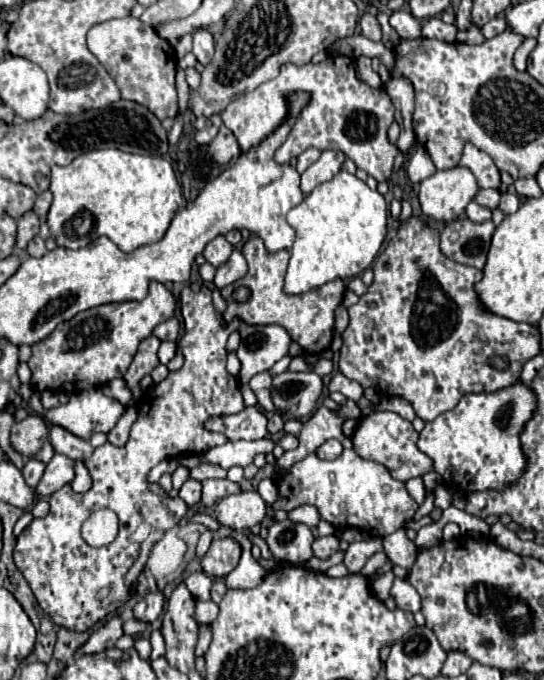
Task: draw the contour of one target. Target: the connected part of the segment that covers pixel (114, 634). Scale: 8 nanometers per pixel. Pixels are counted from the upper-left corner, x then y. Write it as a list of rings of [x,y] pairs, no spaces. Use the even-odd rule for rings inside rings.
[[[114,616],[106,620],[96,632],[92,632],[90,638],[76,650],[76,654],[96,654],[106,648],[112,648],[120,636],[122,636],[122,620],[120,616]]]

